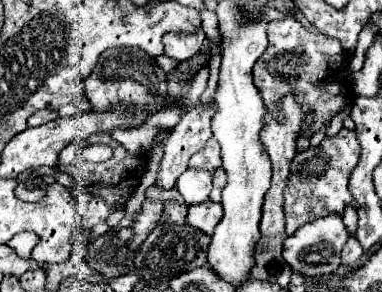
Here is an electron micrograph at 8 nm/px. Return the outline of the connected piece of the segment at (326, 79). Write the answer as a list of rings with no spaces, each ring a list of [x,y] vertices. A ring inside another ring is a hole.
[[[286,17],[284,21],[270,21],[266,33],[268,49],[254,65],[254,83],[268,109],[272,109],[272,105],[276,105],[284,93],[296,93],[296,97],[300,97],[300,105],[304,105],[304,115],[308,111],[314,113],[314,121],[310,125],[304,121],[298,135],[312,137],[324,127],[324,123],[328,123],[336,113],[352,103],[348,83],[350,53],[344,53],[340,41],[324,37],[322,33],[310,33],[294,17]]]

